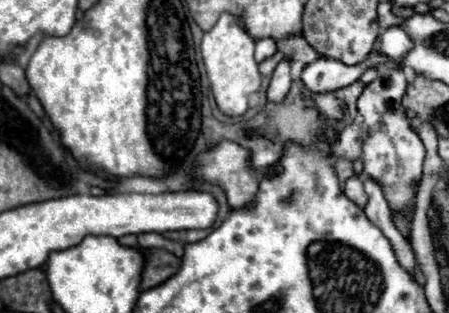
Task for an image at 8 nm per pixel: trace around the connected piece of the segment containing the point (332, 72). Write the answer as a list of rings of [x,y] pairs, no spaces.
[[[373,50],[361,64],[355,64],[355,66],[347,66],[335,58],[319,58],[319,60],[311,62],[309,66],[305,66],[303,82],[313,92],[331,92],[331,90],[357,82],[365,70],[375,68],[379,64],[397,66],[393,60],[389,60],[387,56],[383,56],[377,50]]]

